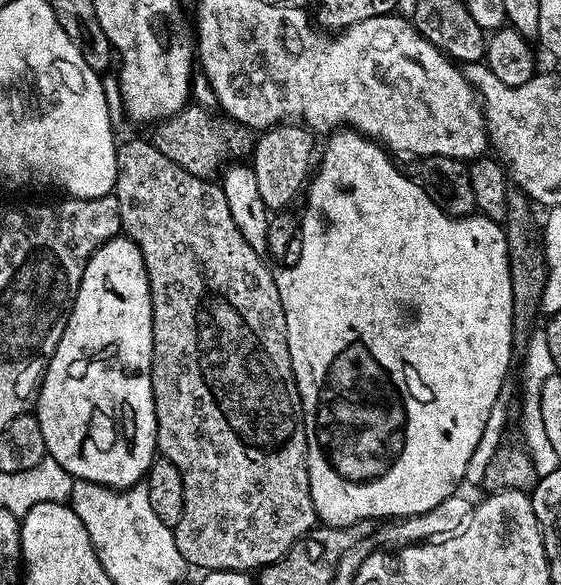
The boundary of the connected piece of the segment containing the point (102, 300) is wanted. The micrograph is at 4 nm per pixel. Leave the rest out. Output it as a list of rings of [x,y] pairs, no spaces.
[[[114,237],[108,239],[102,247],[96,247],[79,281],[77,296],[73,298],[73,307],[69,310],[69,320],[63,329],[63,337],[59,337],[59,345],[50,357],[45,368],[44,376],[39,384],[39,394],[35,399],[35,414],[39,421],[39,429],[43,429],[43,441],[48,458],[59,461],[63,469],[72,475],[74,480],[86,479],[104,487],[114,489],[128,489],[136,487],[149,474],[149,466],[158,454],[157,449],[157,418],[153,404],[153,390],[151,389],[151,365],[153,364],[153,306],[149,296],[149,278],[143,265],[143,257],[139,249],[128,237]]]

